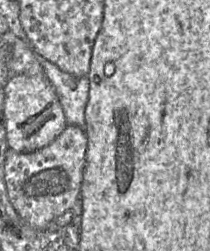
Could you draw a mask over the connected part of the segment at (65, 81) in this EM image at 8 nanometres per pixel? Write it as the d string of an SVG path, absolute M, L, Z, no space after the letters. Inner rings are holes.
M37 53L35 55L59 99L67 124L84 127L85 108L89 95L88 78L74 77L41 55Z

